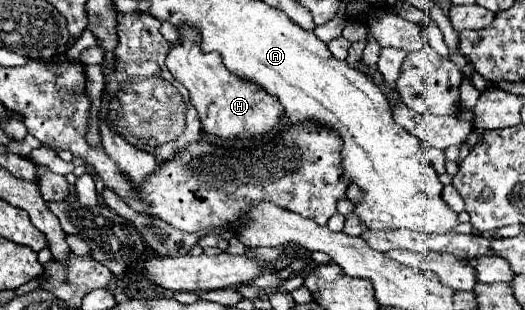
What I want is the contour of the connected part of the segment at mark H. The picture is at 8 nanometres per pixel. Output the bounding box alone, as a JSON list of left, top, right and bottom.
[165,23,283,139]

